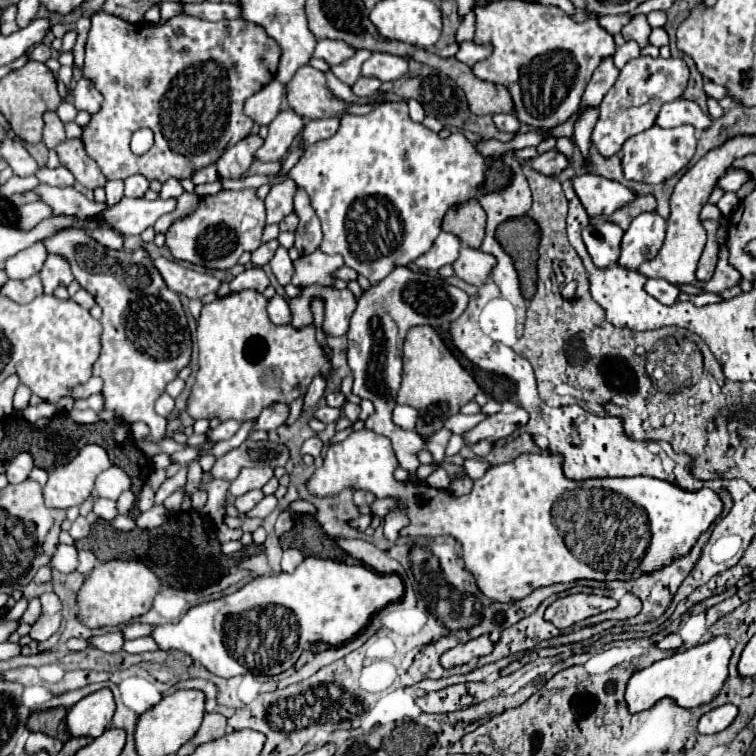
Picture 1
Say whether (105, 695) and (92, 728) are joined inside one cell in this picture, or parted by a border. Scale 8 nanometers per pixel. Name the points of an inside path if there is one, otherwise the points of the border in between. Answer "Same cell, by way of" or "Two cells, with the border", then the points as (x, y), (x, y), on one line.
Same cell, by way of (99, 712)

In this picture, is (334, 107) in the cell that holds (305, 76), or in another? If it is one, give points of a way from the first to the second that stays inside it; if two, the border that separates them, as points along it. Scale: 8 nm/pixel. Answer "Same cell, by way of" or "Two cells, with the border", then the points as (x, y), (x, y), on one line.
Same cell, by way of (313, 98)

